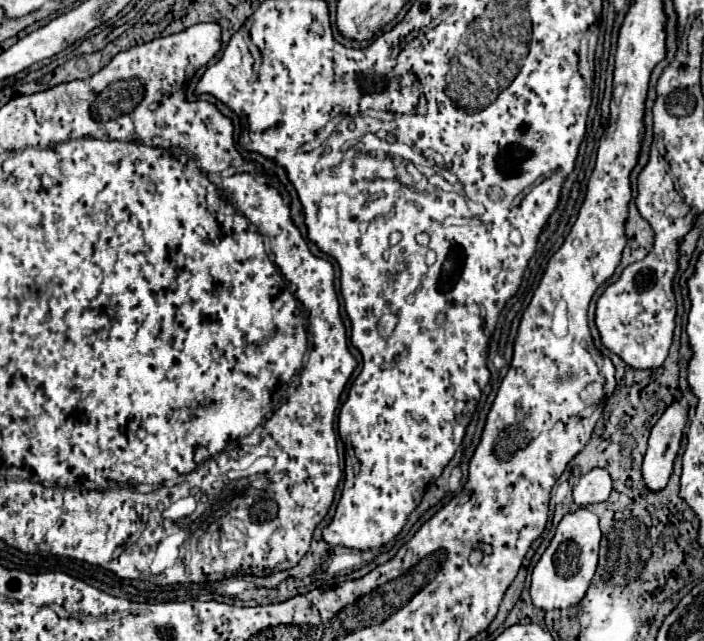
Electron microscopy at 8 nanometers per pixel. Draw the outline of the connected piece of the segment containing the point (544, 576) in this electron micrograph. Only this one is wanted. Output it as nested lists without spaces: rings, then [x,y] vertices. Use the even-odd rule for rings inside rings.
[[[580,508],[576,512],[570,512],[562,518],[558,524],[558,530],[542,554],[540,562],[536,564],[532,572],[532,584],[530,584],[530,596],[532,604],[542,610],[562,610],[568,606],[578,604],[596,572],[598,564],[598,544],[600,544],[600,526],[598,516],[586,508]]]

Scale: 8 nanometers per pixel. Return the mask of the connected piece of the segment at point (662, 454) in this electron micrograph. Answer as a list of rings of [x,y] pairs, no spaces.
[[[672,402],[662,418],[654,424],[648,450],[642,464],[642,476],[650,490],[662,490],[672,474],[672,464],[680,448],[682,430],[688,420],[688,406],[680,402]]]

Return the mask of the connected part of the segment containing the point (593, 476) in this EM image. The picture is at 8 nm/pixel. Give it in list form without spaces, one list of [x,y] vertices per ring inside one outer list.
[[[594,468],[588,474],[584,474],[574,486],[574,502],[578,506],[604,502],[608,500],[610,492],[612,492],[610,474],[604,468]]]

